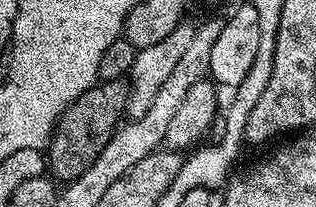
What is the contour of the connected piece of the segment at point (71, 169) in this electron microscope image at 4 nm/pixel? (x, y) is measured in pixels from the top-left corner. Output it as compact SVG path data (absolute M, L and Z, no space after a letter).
M124 79L101 80L65 107L47 145L47 168L54 181L68 182L79 178L83 170L99 158L103 146L107 146L113 133L126 119L129 89L130 85Z

